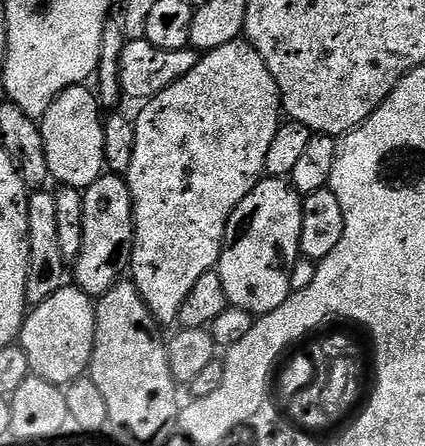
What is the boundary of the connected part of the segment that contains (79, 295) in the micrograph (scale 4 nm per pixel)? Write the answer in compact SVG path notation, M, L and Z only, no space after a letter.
M67 283L51 299L32 306L21 328L19 344L27 355L32 376L47 379L47 383L68 387L72 381L86 376L95 343L97 306L76 284Z

